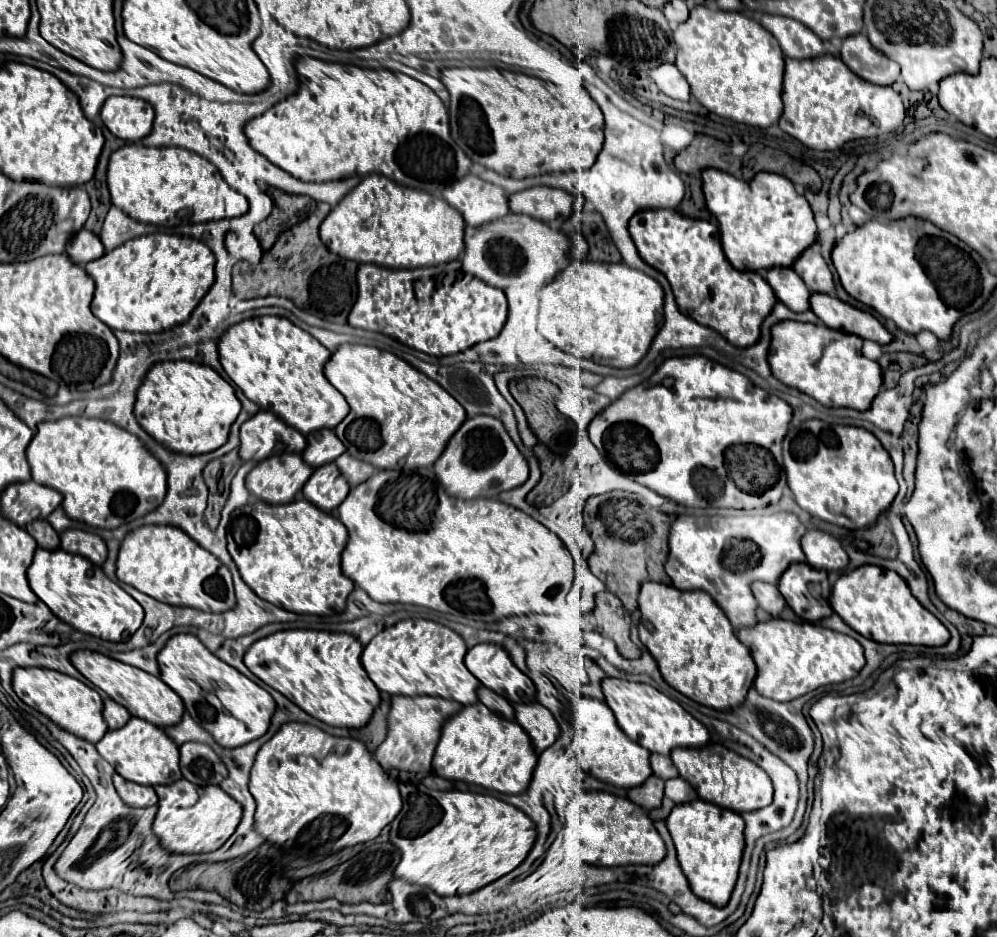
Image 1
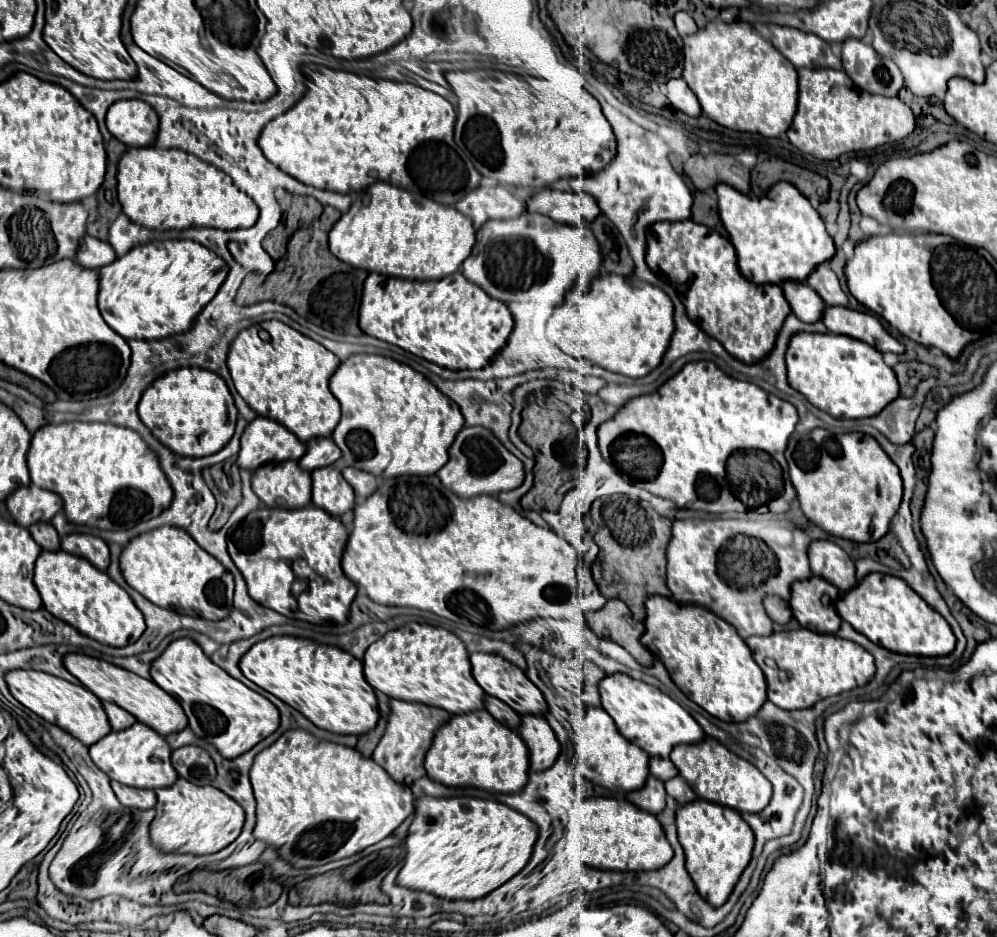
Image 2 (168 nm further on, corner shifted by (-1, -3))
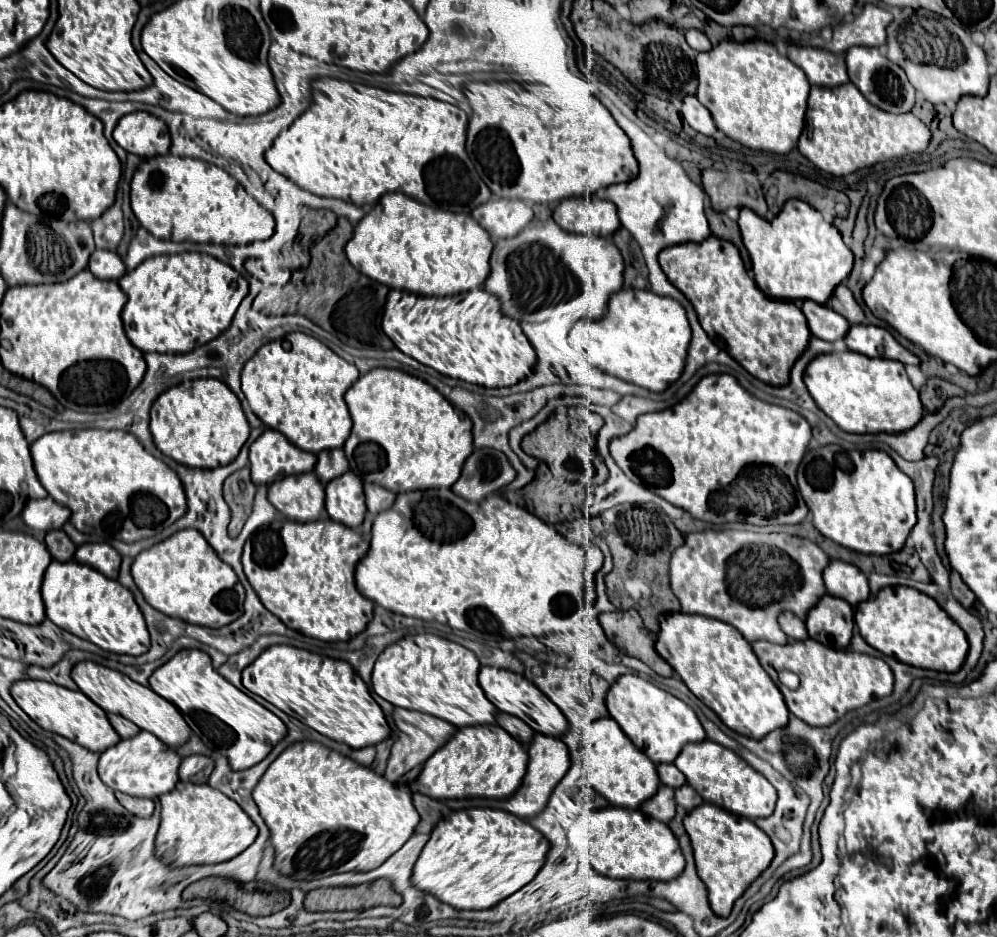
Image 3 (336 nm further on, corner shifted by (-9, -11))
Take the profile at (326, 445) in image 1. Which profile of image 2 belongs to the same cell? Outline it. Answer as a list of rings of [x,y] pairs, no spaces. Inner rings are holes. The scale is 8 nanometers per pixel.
[[[313,438],[307,442],[307,452],[299,460],[299,466],[303,466],[303,470],[313,472],[317,468],[331,466],[339,458],[341,458],[341,450],[335,446],[331,438]]]

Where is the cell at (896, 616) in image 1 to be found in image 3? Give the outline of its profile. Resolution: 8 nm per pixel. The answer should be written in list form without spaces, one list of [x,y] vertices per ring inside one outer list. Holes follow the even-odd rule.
[[[909,586],[883,588],[873,600],[861,602],[857,606],[855,624],[861,636],[875,650],[917,668],[957,672],[963,658],[967,658],[969,642],[959,624],[955,624],[955,620],[951,620],[951,616],[945,614],[935,600]]]

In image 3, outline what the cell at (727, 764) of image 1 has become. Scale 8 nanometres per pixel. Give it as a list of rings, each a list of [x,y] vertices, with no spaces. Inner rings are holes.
[[[703,740],[697,744],[685,744],[675,760],[675,766],[683,770],[687,782],[699,792],[699,796],[705,802],[721,806],[727,812],[755,820],[755,818],[771,816],[775,810],[777,794],[771,782],[767,782],[767,778],[763,778],[757,770],[747,766],[747,762],[741,756],[737,756],[733,750],[717,742]]]

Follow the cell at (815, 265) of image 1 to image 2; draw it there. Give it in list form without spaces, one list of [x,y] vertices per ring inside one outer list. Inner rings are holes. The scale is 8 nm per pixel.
[[[827,264],[815,266],[815,270],[807,276],[807,284],[823,298],[827,306],[847,306],[847,296],[841,290],[835,272]]]

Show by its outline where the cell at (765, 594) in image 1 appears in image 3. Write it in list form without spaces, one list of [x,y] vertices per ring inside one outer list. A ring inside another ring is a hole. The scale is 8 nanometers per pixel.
[[[783,612],[779,616],[779,626],[789,638],[795,638],[795,640],[807,640],[809,638],[809,634],[805,630],[805,622],[791,612]]]

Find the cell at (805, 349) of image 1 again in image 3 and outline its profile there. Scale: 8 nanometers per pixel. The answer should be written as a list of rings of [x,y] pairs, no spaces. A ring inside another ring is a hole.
[[[851,350],[821,354],[807,366],[803,380],[817,406],[851,434],[897,434],[911,430],[923,416],[919,390],[907,378],[905,366],[889,358],[867,358]]]

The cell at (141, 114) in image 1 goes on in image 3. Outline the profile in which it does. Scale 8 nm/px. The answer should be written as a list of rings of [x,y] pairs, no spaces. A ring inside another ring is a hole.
[[[131,112],[123,116],[113,132],[113,138],[125,152],[141,158],[167,154],[171,146],[167,124],[147,112]]]

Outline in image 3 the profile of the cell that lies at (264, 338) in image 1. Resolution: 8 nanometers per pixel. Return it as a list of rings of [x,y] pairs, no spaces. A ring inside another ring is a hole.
[[[291,332],[285,340],[289,342],[287,348],[283,340],[259,348],[241,372],[243,394],[251,410],[265,426],[281,432],[305,452],[317,454],[319,450],[343,446],[353,428],[343,396],[357,382],[359,370],[315,336]]]

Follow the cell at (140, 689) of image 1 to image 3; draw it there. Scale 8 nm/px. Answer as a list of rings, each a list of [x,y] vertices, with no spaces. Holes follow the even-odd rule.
[[[79,662],[73,668],[71,676],[73,676],[75,684],[79,686],[79,690],[83,694],[87,694],[87,698],[91,698],[105,712],[127,716],[133,724],[137,724],[141,730],[147,730],[147,732],[155,734],[169,748],[177,748],[177,746],[187,742],[191,730],[185,724],[181,712],[171,702],[167,702],[159,694],[155,694],[151,688],[141,686],[141,684],[133,682],[129,676],[125,676],[117,670],[111,670],[107,666],[95,664],[95,662]]]

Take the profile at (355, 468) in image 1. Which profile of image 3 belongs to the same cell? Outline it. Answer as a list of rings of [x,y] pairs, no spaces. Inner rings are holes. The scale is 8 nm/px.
[[[371,482],[365,484],[365,496],[367,496],[367,508],[373,514],[389,510],[395,504],[395,494],[391,490],[385,490],[385,488],[371,484]]]

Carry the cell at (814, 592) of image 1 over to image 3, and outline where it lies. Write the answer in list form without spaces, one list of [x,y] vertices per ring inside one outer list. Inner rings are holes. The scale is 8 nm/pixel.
[[[827,594],[817,602],[817,606],[809,610],[809,636],[833,650],[843,650],[849,646],[853,628],[853,610],[849,610],[849,604],[841,598],[833,598]]]

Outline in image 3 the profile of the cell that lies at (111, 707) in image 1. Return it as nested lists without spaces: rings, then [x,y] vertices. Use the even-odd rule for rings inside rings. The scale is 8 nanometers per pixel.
[[[107,714],[107,718],[109,718],[111,726],[115,728],[115,732],[117,732],[121,738],[131,738],[131,736],[139,734],[139,730],[141,730],[139,726],[131,724],[127,718],[123,718],[123,716],[119,716],[119,714]]]

